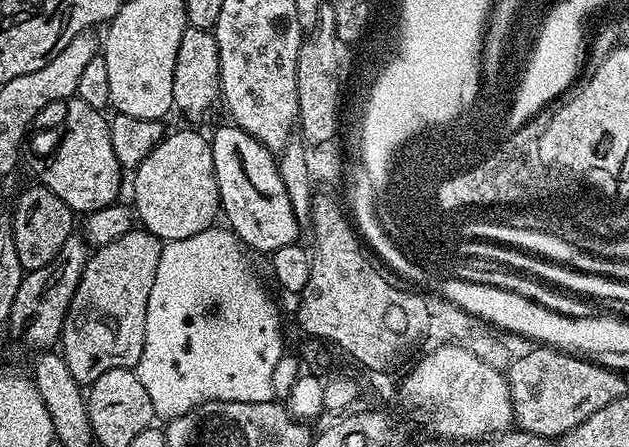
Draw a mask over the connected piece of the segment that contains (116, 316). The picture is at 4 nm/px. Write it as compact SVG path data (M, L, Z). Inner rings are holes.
M134 227L122 239L99 246L89 256L58 342L76 381L91 383L111 369L135 370L139 366L146 339L146 303L150 287L154 287L161 248L159 237Z

